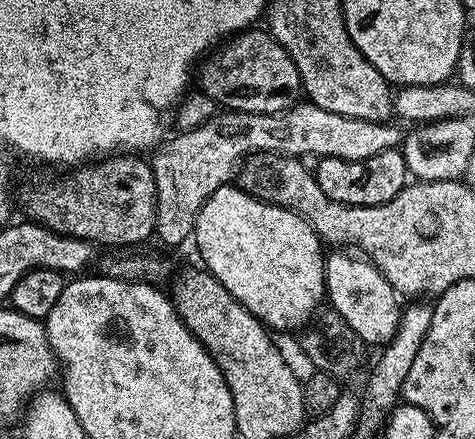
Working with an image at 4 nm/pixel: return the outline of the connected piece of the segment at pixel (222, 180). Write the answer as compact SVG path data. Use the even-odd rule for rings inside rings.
M298 101L286 111L270 115L218 113L197 128L177 133L174 139L166 138L152 152L151 166L157 186L156 238L161 238L167 245L179 245L185 238L188 240L211 193L226 186L232 180L229 178L238 174L243 160L258 151L363 161L367 157L375 157L375 153L402 146L403 131L396 125L393 121L380 123L343 117L327 109L319 109L319 105L308 101Z

